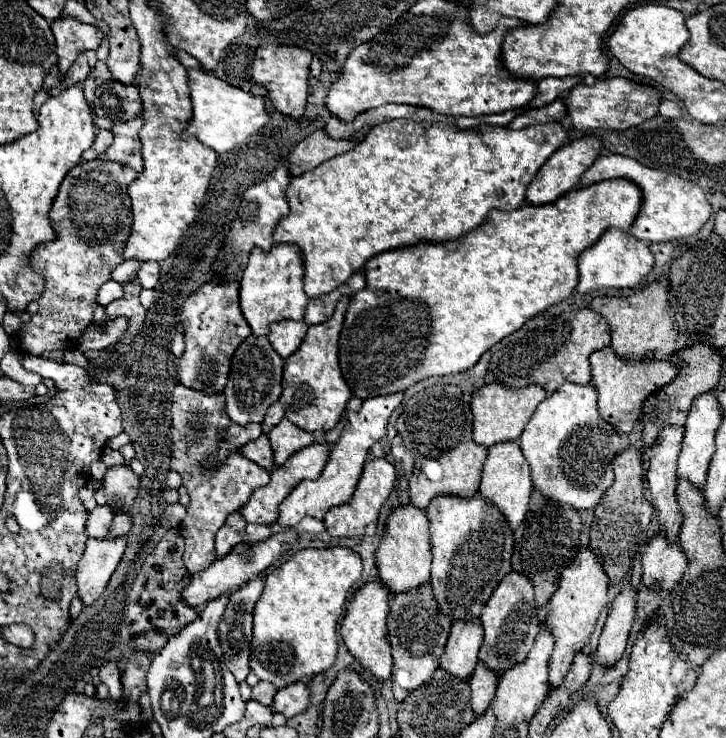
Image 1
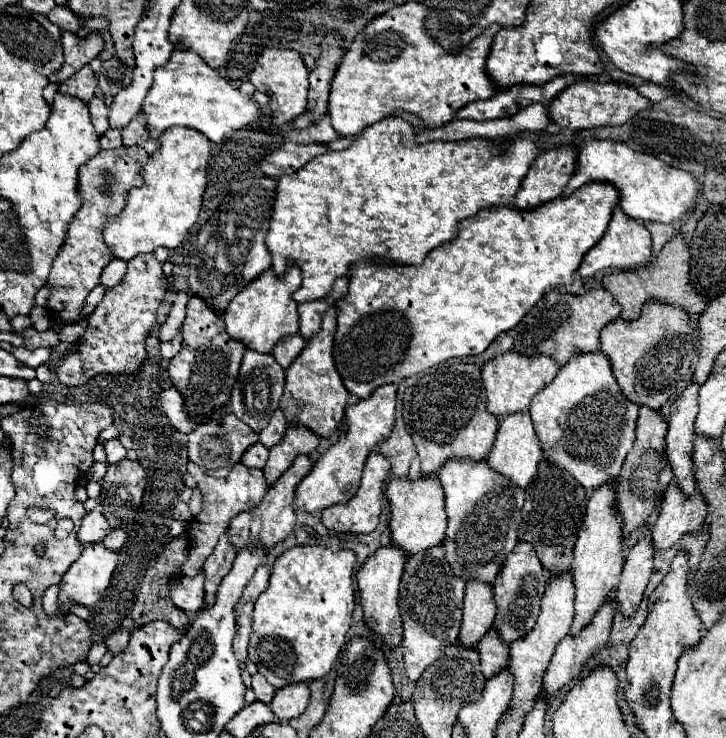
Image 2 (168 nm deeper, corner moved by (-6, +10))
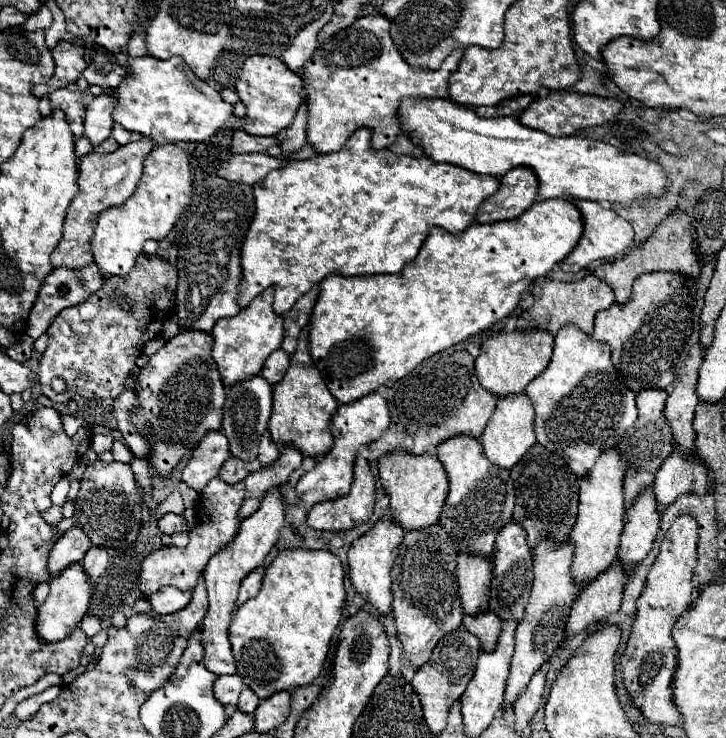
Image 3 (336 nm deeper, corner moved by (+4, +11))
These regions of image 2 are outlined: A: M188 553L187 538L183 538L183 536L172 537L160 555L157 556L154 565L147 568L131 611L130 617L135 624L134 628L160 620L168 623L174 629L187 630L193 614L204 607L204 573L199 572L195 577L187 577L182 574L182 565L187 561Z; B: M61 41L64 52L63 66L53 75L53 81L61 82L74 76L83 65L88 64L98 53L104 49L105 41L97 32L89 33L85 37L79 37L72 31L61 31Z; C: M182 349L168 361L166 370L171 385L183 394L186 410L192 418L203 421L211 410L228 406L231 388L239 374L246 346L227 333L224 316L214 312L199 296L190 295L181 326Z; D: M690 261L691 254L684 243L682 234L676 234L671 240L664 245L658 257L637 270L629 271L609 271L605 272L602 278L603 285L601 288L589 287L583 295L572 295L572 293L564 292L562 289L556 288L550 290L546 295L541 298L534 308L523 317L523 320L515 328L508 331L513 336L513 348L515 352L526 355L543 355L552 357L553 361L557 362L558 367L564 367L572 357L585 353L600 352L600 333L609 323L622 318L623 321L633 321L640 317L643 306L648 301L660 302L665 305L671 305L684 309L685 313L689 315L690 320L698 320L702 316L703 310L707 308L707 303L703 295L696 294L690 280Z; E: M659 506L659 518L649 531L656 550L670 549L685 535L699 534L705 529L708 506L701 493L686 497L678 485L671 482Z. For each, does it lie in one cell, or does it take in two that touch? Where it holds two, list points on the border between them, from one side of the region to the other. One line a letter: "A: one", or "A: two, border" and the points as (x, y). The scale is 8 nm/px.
A: two, border (184, 576), (170, 589), (169, 597), (178, 608), (186, 611), (191, 616)
B: one
C: one
D: two, border (601, 286), (620, 306), (620, 317)
E: one

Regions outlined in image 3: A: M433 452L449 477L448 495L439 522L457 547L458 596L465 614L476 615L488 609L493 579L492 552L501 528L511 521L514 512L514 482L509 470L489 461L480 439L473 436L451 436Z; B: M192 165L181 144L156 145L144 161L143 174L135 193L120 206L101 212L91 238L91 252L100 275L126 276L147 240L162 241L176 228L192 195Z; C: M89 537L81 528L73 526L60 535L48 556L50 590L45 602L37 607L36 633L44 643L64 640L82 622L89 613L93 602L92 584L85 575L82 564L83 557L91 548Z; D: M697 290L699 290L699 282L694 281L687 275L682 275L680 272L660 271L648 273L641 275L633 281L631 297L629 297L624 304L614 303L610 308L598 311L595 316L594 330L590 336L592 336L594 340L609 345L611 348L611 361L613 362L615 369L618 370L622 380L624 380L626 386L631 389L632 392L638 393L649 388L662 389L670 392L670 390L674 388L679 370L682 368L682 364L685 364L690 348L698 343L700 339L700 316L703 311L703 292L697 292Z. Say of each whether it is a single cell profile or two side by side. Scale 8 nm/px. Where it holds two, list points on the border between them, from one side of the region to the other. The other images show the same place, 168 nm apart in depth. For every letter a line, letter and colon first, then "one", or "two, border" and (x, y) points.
A: two, border (458, 551), (475, 554), (491, 557)
B: one
C: two, border (79, 563), (69, 564), (49, 581)
D: one

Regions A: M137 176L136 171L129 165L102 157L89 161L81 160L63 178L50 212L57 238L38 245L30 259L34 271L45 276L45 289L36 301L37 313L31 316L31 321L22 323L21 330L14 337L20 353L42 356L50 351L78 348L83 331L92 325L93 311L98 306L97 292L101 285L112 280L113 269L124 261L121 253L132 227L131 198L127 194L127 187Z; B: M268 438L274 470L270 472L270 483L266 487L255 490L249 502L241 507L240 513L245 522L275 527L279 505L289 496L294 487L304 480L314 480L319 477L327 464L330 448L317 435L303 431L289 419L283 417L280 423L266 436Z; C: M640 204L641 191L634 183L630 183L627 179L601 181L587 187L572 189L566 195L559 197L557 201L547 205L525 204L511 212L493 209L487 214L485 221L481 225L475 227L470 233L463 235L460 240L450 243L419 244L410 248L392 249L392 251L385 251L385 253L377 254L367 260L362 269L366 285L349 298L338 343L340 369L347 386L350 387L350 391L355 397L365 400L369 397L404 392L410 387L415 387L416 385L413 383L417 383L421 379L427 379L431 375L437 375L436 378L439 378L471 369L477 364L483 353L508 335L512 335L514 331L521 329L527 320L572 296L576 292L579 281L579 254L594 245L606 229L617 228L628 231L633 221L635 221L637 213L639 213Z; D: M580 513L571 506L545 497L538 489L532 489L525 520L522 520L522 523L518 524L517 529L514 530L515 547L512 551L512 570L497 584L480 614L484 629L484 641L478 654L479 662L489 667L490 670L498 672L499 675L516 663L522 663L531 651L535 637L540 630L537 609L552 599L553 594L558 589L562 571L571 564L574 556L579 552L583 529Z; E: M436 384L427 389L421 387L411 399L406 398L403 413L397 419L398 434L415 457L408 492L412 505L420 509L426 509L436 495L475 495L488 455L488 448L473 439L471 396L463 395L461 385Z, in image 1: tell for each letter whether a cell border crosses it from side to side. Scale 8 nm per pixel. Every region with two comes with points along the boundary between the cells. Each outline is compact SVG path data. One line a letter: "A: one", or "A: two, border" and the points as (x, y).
A: one
B: two, border (317, 439), (313, 444), (308, 444), (296, 453), (291, 454), (274, 468)
C: one
D: two, border (512, 570), (520, 571), (532, 583), (534, 603), (537, 608)
E: one

